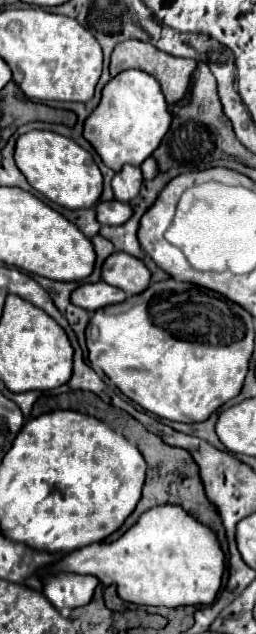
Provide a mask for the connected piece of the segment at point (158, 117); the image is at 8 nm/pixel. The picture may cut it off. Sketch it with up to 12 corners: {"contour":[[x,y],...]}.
{"contour":[[158,81],[104,85],[84,139],[106,167],[140,165],[172,117]]}

